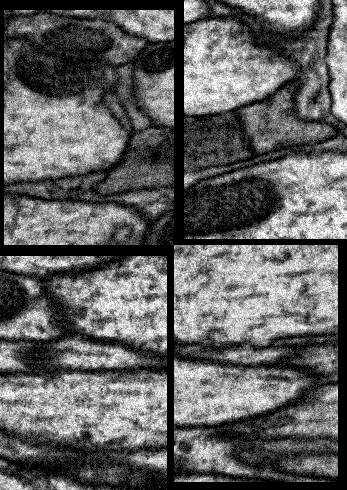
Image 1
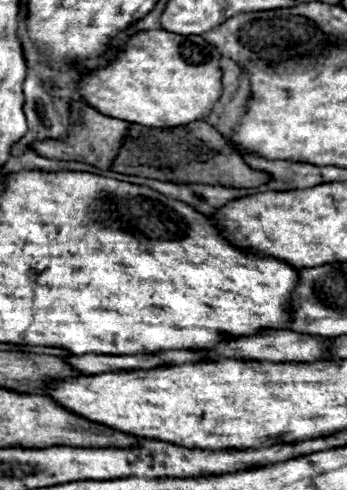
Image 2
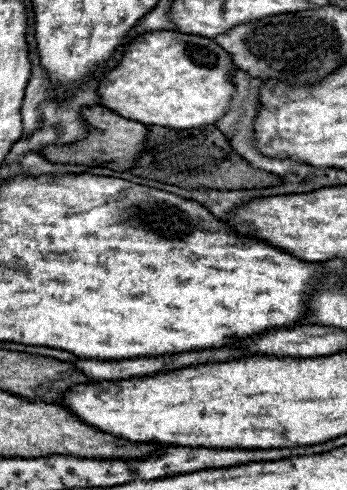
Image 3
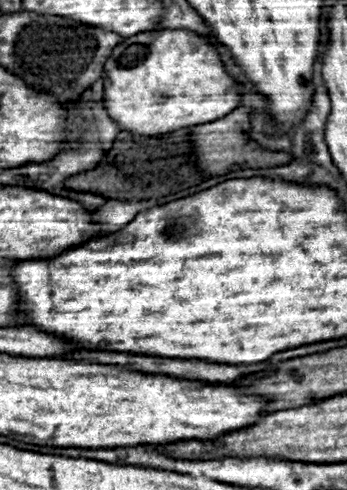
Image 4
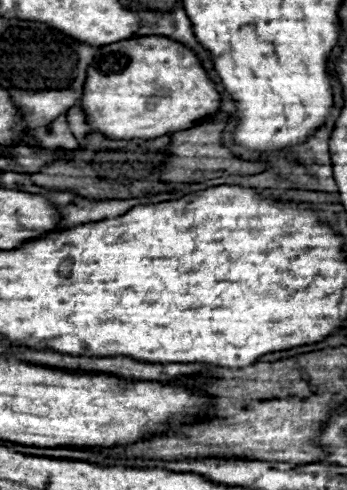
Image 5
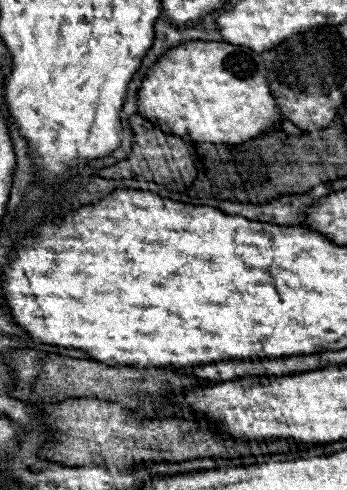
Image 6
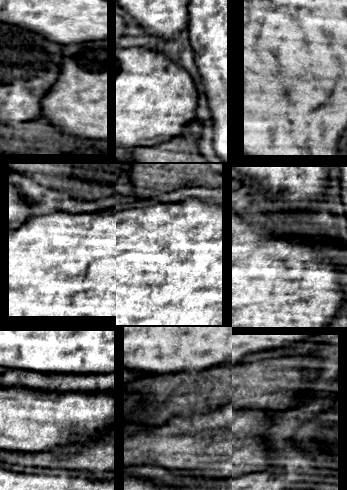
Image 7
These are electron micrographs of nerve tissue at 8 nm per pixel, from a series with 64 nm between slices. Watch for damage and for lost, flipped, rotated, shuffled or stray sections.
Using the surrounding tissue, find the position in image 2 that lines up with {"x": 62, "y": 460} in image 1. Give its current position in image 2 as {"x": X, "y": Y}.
{"x": 291, "y": 449}

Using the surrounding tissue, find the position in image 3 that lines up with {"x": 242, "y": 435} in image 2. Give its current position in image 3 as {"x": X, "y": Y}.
{"x": 241, "y": 432}

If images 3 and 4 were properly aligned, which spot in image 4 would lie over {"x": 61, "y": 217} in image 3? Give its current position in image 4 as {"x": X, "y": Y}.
{"x": 285, "y": 218}

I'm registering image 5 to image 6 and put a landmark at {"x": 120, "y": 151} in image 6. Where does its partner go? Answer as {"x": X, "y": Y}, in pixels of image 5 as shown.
{"x": 226, "y": 151}

